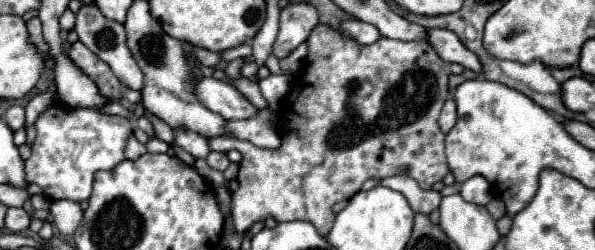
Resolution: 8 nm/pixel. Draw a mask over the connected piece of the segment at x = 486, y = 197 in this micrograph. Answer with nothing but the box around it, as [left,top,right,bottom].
[461,175,493,205]

